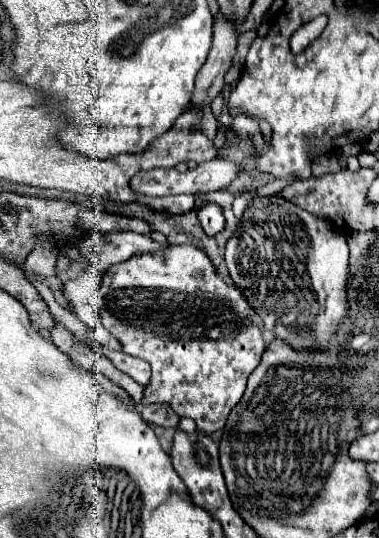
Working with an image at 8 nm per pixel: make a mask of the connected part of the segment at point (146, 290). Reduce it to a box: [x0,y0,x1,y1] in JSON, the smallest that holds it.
[100,244,262,434]

